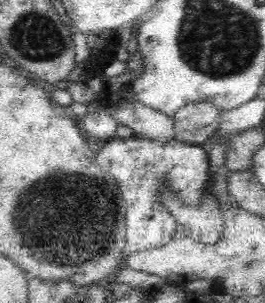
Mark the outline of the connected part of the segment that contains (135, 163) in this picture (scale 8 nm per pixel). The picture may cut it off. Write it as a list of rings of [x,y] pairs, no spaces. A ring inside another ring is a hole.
[[[133,136],[128,139],[114,137],[103,143],[102,149],[96,155],[96,161],[103,172],[111,175],[122,194],[126,224],[124,257],[167,242],[173,231],[179,228],[174,218],[161,206],[157,196],[160,178],[168,178],[172,188],[182,196],[182,200],[195,206],[199,191],[207,189],[210,176],[204,148],[176,139],[168,143],[151,143]]]

